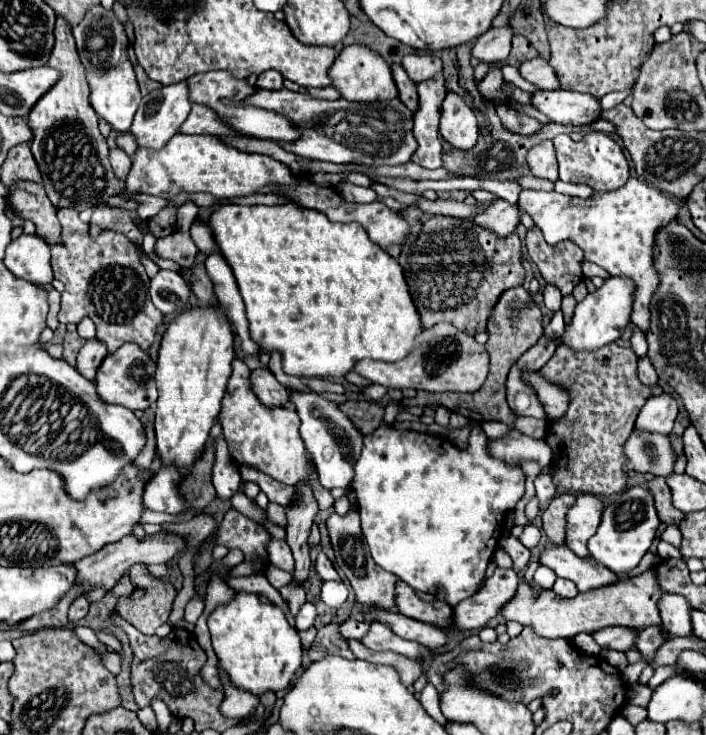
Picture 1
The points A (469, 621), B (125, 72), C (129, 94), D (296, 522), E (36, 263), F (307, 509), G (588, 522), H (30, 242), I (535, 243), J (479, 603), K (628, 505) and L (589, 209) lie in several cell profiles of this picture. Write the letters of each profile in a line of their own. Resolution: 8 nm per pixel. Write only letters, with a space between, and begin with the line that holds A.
A J
B C
D F
E H
G
I
K
L

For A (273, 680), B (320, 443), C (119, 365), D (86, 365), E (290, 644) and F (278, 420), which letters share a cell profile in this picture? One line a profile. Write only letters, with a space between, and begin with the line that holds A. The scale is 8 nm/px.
A E
B
C
D
F

